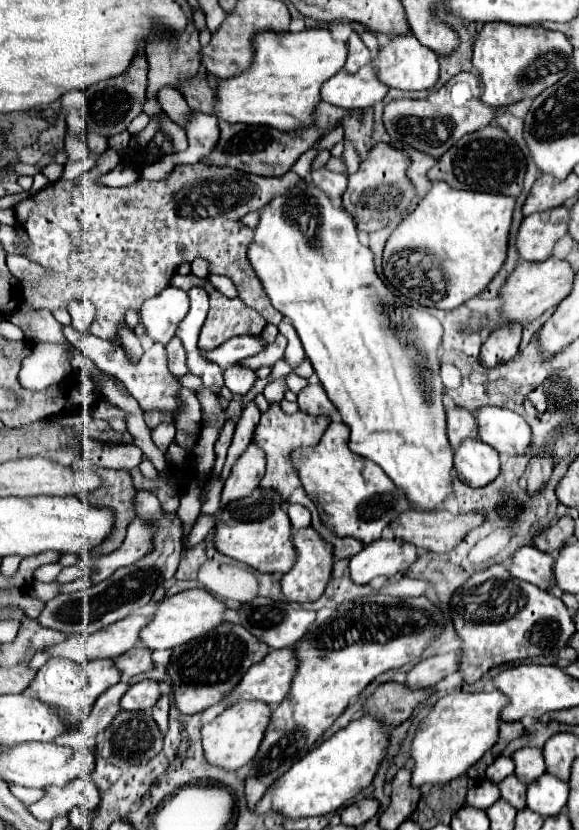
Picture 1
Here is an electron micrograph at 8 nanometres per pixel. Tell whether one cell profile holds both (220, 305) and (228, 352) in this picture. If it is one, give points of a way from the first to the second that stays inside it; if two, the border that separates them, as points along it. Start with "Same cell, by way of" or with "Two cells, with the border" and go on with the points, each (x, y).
Two cells, with the border (198, 348), (211, 350), (218, 348), (219, 345), (230, 340), (230, 338), (243, 335), (259, 336), (268, 324)

